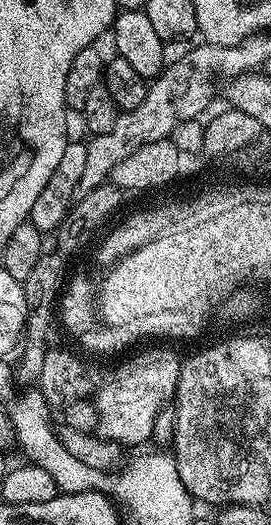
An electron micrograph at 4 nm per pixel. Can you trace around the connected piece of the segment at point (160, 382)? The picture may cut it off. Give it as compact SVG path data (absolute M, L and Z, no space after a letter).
M145 351L135 356L117 376L109 377L95 392L96 434L120 445L148 444L157 415L166 410L167 404L177 394L180 372L181 359L173 351Z

